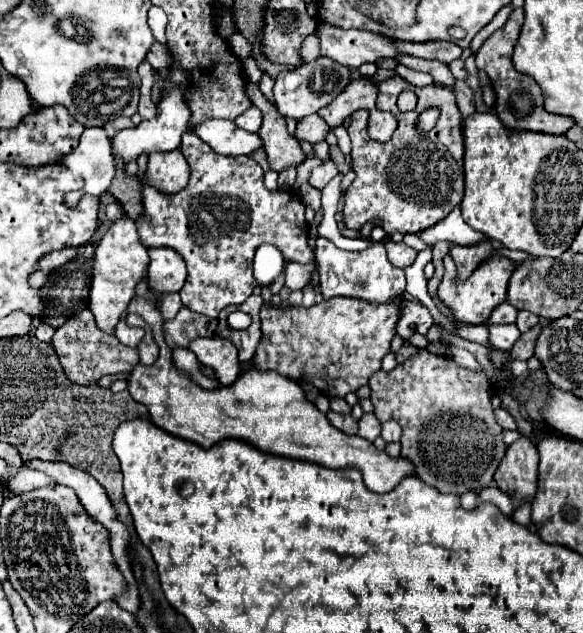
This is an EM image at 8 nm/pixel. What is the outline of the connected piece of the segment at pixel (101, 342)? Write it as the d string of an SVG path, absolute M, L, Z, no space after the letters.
M89 308L71 316L61 328L57 328L57 332L53 336L53 348L59 356L65 376L73 384L97 384L99 378L103 378L105 374L131 372L135 368L135 364L139 364L139 356L133 348L123 346L113 332L99 330Z

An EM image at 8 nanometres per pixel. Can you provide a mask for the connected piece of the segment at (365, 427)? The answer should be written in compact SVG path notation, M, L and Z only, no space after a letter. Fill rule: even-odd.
M363 414L363 418L359 420L359 436L363 436L365 440L375 440L381 434L381 422L375 418L375 414Z

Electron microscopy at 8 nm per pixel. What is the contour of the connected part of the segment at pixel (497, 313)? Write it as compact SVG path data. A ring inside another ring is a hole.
M509 302L499 304L489 318L489 324L513 324L517 320L517 308L511 306Z

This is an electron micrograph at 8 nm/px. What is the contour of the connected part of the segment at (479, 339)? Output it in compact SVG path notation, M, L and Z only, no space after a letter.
M459 324L457 334L463 336L463 338L467 338L467 340L471 340L471 342L477 342L477 344L489 346L489 328L487 328L487 324L479 324L479 326Z

